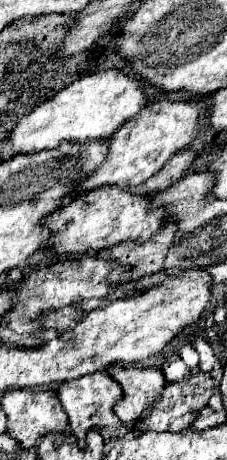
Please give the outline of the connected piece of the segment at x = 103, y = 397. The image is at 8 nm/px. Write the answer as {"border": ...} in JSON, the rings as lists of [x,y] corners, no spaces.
{"border":[[[96,372],[90,376],[82,376],[78,380],[70,380],[70,382],[62,382],[56,390],[68,418],[70,418],[70,430],[78,440],[86,438],[86,432],[90,428],[106,428],[108,424],[116,424],[118,416],[114,414],[112,406],[116,402],[122,400],[122,388],[116,380],[110,378],[108,372]]]}

